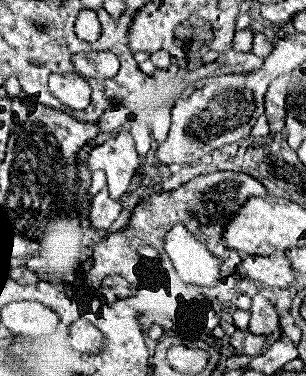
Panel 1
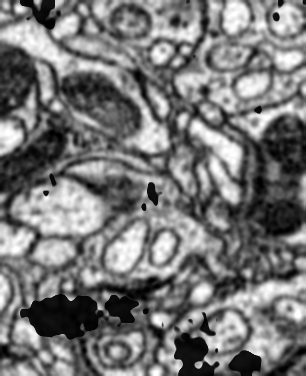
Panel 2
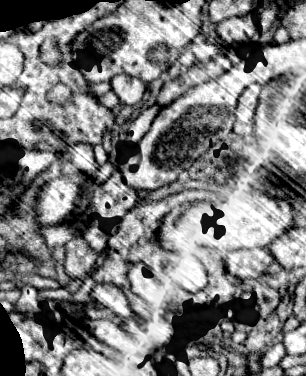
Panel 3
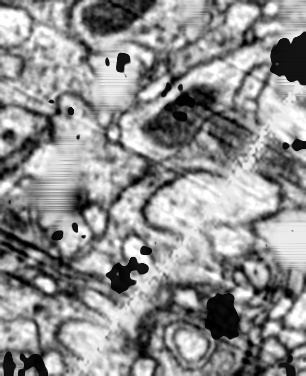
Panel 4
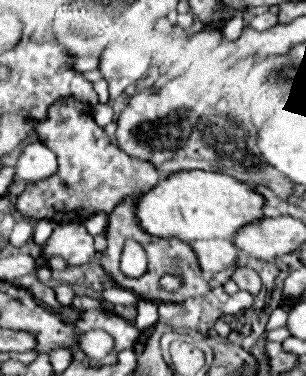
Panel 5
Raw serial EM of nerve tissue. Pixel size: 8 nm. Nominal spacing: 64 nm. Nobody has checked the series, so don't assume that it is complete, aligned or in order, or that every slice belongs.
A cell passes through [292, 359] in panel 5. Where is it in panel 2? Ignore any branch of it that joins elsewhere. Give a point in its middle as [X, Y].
[62, 372]

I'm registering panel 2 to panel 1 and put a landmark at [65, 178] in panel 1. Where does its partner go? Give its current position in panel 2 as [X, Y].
[251, 171]

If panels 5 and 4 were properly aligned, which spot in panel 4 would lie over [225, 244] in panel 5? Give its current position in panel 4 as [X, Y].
[231, 229]

